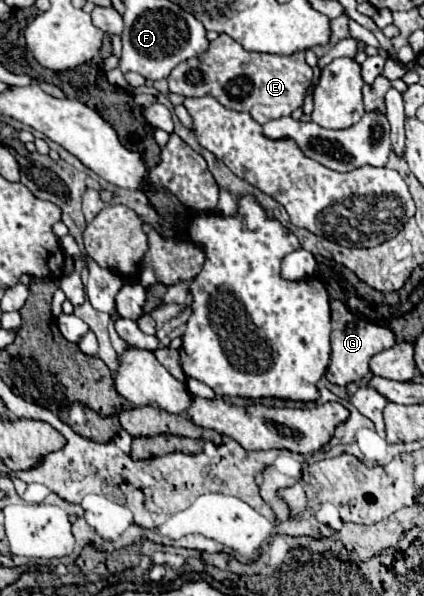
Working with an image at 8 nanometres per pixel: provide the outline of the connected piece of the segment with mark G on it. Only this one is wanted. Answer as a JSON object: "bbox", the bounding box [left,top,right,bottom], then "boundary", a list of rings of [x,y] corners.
{"bbox":[326,301,396,387],"boundary":[[[332,301],[330,307],[332,307],[332,337],[330,337],[332,357],[330,357],[330,367],[326,371],[326,379],[330,383],[344,387],[350,381],[358,381],[358,379],[366,377],[370,357],[374,353],[394,345],[396,339],[390,329],[376,325],[376,323],[370,323],[370,321],[362,321],[356,315],[352,315],[342,301]]]}

